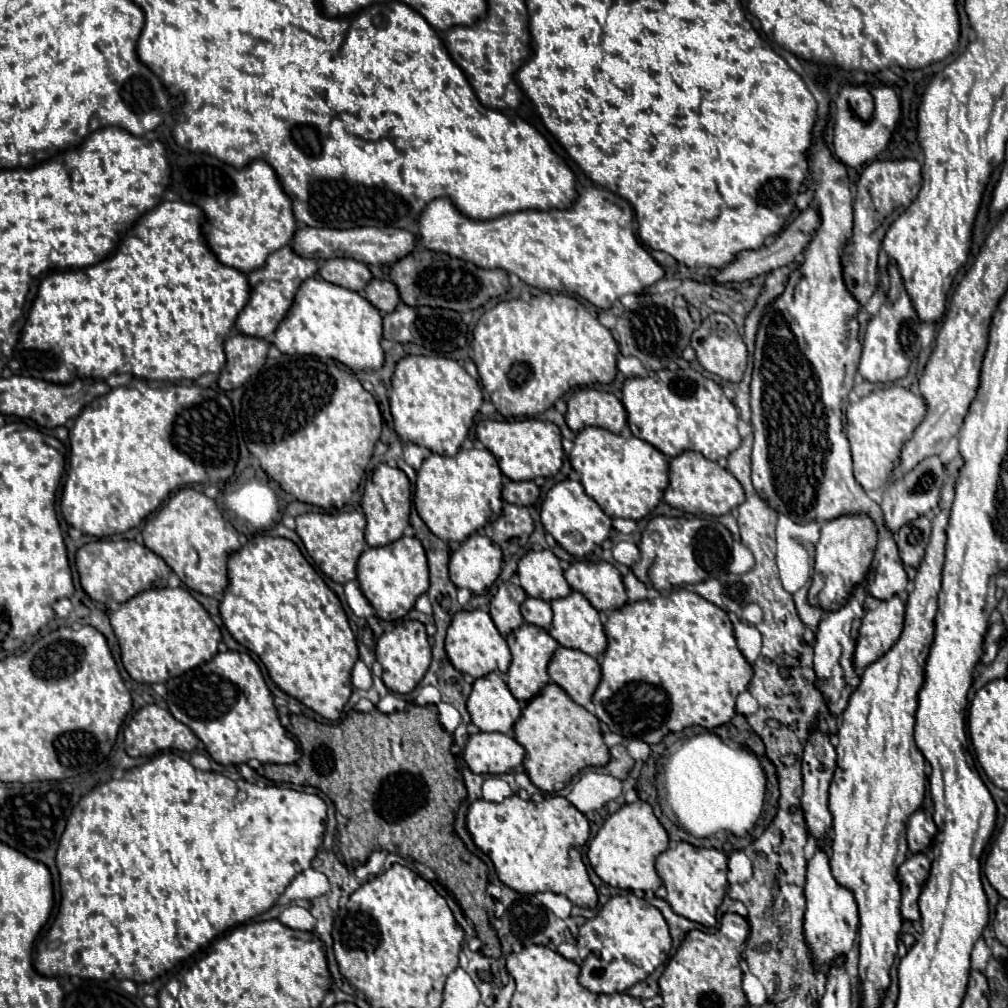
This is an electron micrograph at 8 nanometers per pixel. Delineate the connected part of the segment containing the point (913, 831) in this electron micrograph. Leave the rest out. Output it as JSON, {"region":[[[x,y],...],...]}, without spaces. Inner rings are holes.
{"region":[[[918,809],[908,821],[908,847],[910,847],[910,851],[912,853],[926,851],[926,847],[930,847],[936,831],[938,829],[932,821],[932,815],[926,809]]]}

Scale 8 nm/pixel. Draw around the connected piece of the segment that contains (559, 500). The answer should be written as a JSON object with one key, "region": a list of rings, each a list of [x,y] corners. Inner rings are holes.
{"region":[[[562,481],[554,485],[542,501],[542,525],[544,529],[570,553],[576,557],[588,555],[596,545],[610,537],[612,519],[598,507],[598,503],[586,495],[584,487],[578,481]]]}

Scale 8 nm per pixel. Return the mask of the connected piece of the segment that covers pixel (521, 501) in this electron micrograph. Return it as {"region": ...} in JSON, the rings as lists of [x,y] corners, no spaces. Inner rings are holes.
{"region":[[[506,481],[502,497],[514,505],[534,505],[540,497],[540,487],[534,481]]]}

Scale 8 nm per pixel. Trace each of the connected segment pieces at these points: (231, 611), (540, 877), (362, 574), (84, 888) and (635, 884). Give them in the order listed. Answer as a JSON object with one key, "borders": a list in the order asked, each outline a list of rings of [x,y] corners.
{"borders":[[[[258,535],[228,559],[230,585],[220,603],[220,615],[230,635],[254,651],[268,669],[270,679],[290,697],[302,701],[318,715],[334,721],[340,717],[352,693],[352,667],[358,659],[358,645],[352,637],[348,617],[336,593],[324,583],[320,573],[308,563],[302,551],[284,537]]],[[[518,795],[502,803],[478,799],[468,809],[466,825],[478,849],[492,859],[500,881],[510,889],[518,893],[560,893],[574,905],[588,909],[598,905],[598,893],[582,861],[582,847],[590,839],[590,825],[564,797],[546,797],[540,803],[524,801]]],[[[400,537],[398,541],[386,545],[386,547],[368,547],[362,557],[358,559],[358,583],[370,605],[376,609],[376,615],[384,621],[396,621],[404,617],[416,603],[416,599],[428,591],[430,579],[428,579],[428,561],[426,561],[426,551],[422,543],[416,537]]],[[[164,751],[152,757],[146,765],[134,767],[124,773],[122,779],[110,779],[108,783],[98,785],[82,801],[74,807],[66,831],[60,839],[56,863],[60,871],[60,891],[62,901],[58,909],[58,917],[52,925],[52,931],[46,943],[36,951],[36,971],[46,977],[62,977],[62,975],[82,975],[84,979],[132,979],[136,983],[154,981],[162,971],[174,969],[180,961],[194,955],[198,949],[208,945],[220,933],[250,921],[252,917],[268,911],[276,905],[278,897],[284,893],[288,883],[304,869],[310,867],[312,859],[318,853],[318,847],[324,839],[324,821],[326,821],[326,803],[318,795],[308,795],[302,791],[294,791],[290,787],[266,785],[258,787],[244,779],[232,781],[226,775],[214,771],[200,771],[192,767],[186,759]]],[[[636,801],[632,805],[624,805],[604,821],[598,835],[592,839],[588,847],[588,861],[596,875],[612,887],[632,891],[636,889],[656,891],[662,885],[662,879],[656,873],[654,861],[666,849],[668,849],[666,829],[660,825],[652,807],[646,801]]]]}

